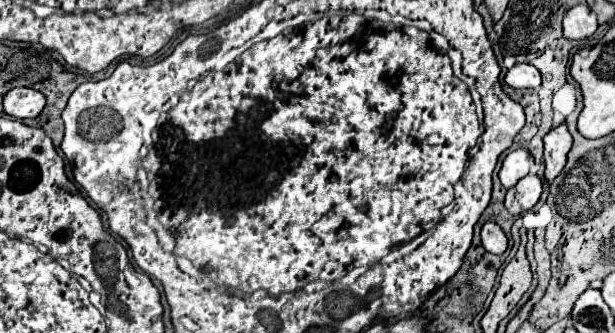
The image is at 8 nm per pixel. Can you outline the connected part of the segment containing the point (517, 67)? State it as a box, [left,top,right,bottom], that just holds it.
[504,64,540,88]

